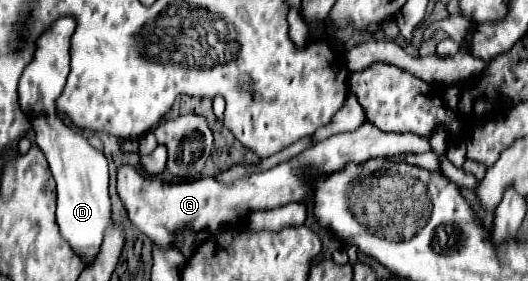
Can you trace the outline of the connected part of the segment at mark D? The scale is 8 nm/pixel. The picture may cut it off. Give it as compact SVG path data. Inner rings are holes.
M60 17L36 39L32 61L20 75L18 103L20 109L30 115L36 145L42 149L58 185L56 219L60 225L60 233L64 235L64 239L68 239L76 253L84 255L84 259L92 263L96 253L100 251L104 231L112 223L108 197L108 161L104 153L94 149L78 131L64 125L60 113L56 111L56 99L60 97L70 71L68 49L74 29L76 21L72 17Z

